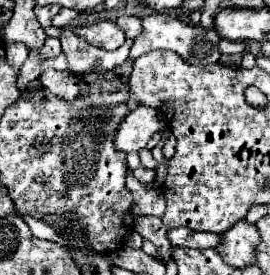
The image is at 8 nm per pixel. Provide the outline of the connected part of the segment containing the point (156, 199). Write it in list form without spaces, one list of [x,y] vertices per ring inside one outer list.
[[[128,170],[128,174],[126,174],[126,188],[132,192],[140,214],[152,214],[158,218],[164,214],[166,201],[163,192],[158,189],[148,189],[146,185],[134,180],[132,170]]]

